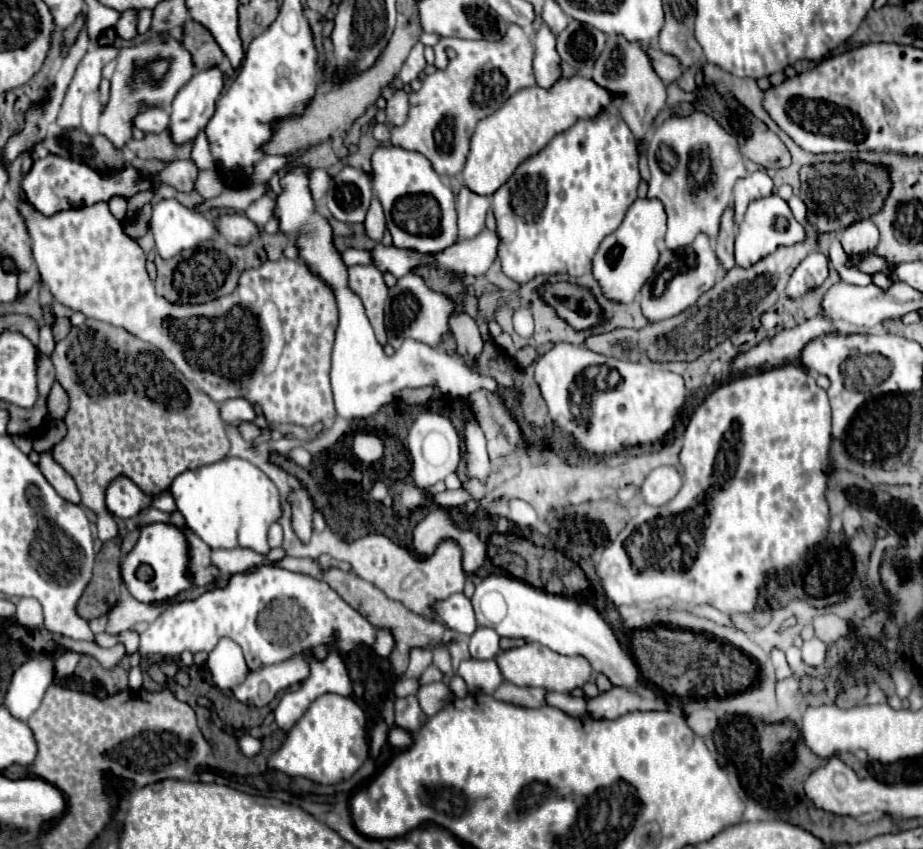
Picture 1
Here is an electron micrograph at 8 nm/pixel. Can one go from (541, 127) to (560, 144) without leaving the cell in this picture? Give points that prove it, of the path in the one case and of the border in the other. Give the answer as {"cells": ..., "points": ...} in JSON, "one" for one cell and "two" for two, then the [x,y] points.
{"cells":"two","points":[[512,174],[523,161],[544,149],[555,135],[566,131],[579,119],[595,117],[602,109]]}

